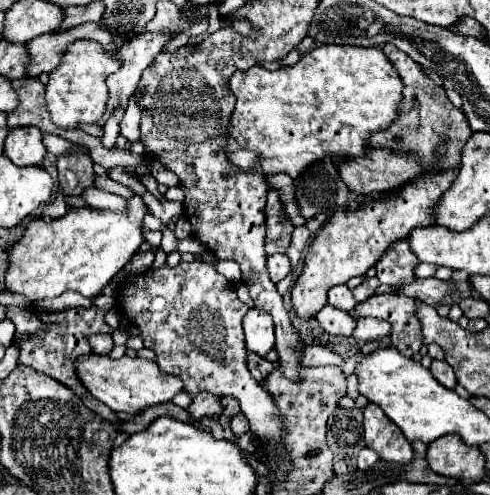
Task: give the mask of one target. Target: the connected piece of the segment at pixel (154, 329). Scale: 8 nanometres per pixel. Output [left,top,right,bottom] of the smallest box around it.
[121,262,283,442]

